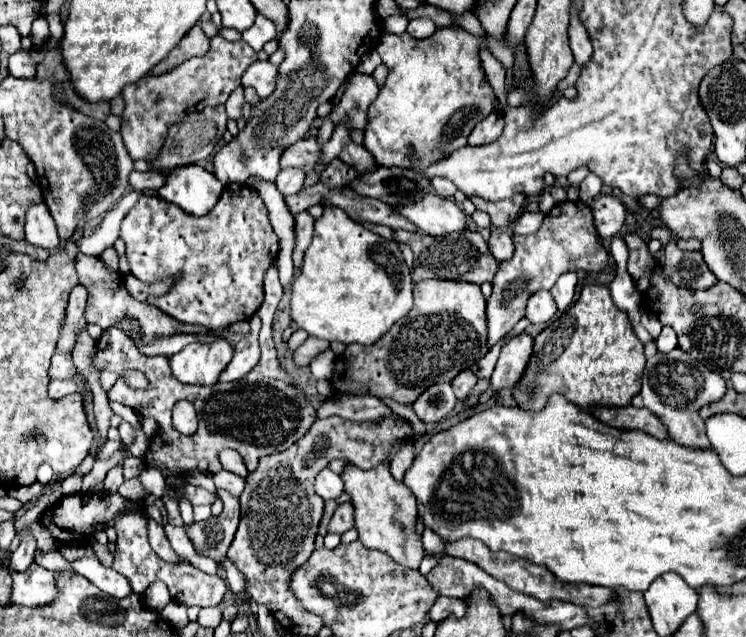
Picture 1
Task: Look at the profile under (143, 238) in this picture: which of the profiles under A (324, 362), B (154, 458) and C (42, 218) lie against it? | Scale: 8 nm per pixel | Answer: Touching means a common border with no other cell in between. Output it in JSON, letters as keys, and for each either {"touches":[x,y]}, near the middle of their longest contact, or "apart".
{"A":"apart","B":{"touches":[263,287]},"C":"apart"}

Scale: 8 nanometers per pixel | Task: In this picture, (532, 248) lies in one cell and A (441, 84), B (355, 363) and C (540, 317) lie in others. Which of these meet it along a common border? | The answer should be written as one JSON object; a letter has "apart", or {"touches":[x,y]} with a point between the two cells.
{"A":"apart","B":{"touches":[487,323]},"C":{"touches":[531,295]}}

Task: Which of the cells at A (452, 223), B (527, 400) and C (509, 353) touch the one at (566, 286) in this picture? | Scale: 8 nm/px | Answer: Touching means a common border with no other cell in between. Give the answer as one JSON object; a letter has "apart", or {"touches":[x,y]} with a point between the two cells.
{"A":"apart","B":{"touches":[566,309]},"C":"apart"}

